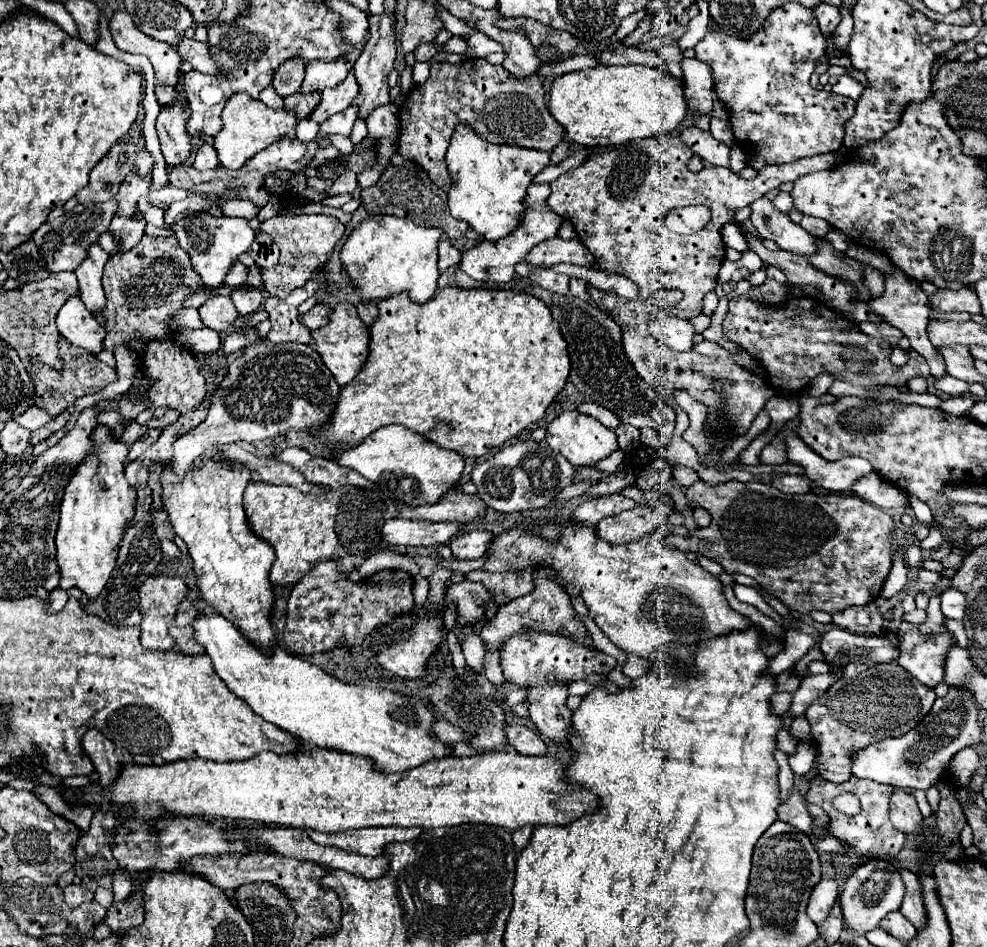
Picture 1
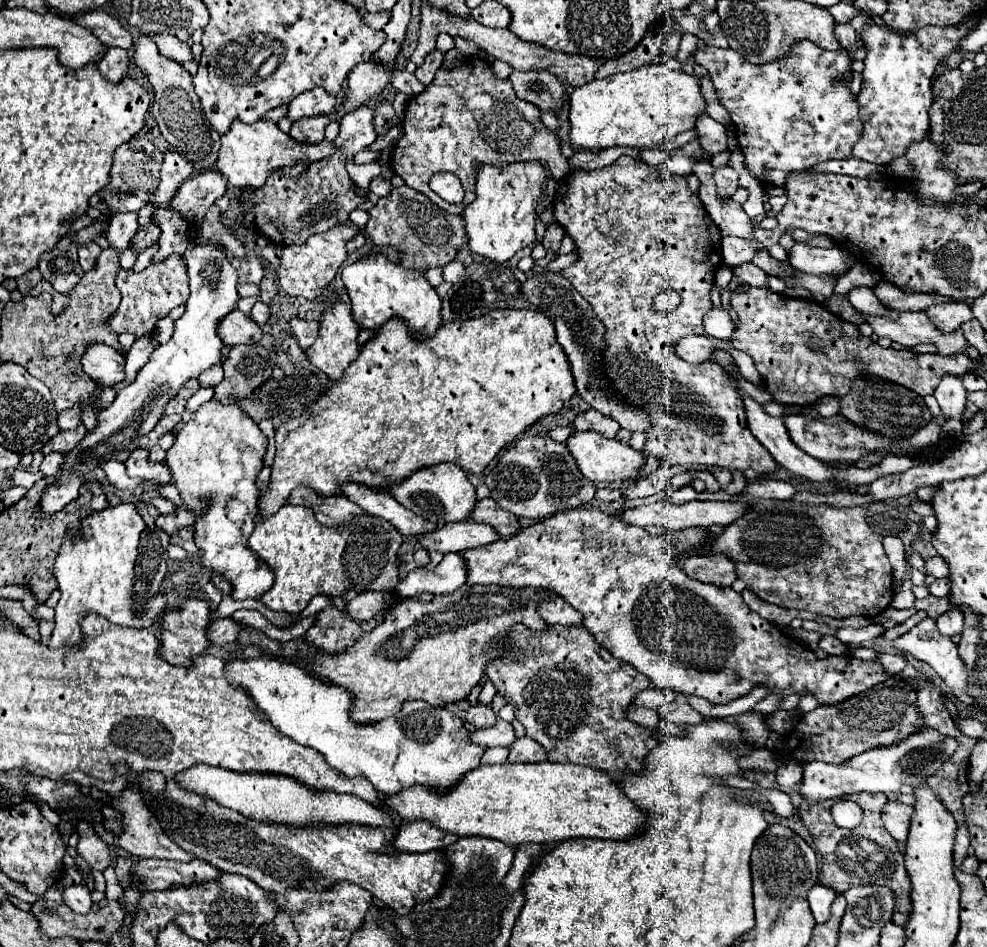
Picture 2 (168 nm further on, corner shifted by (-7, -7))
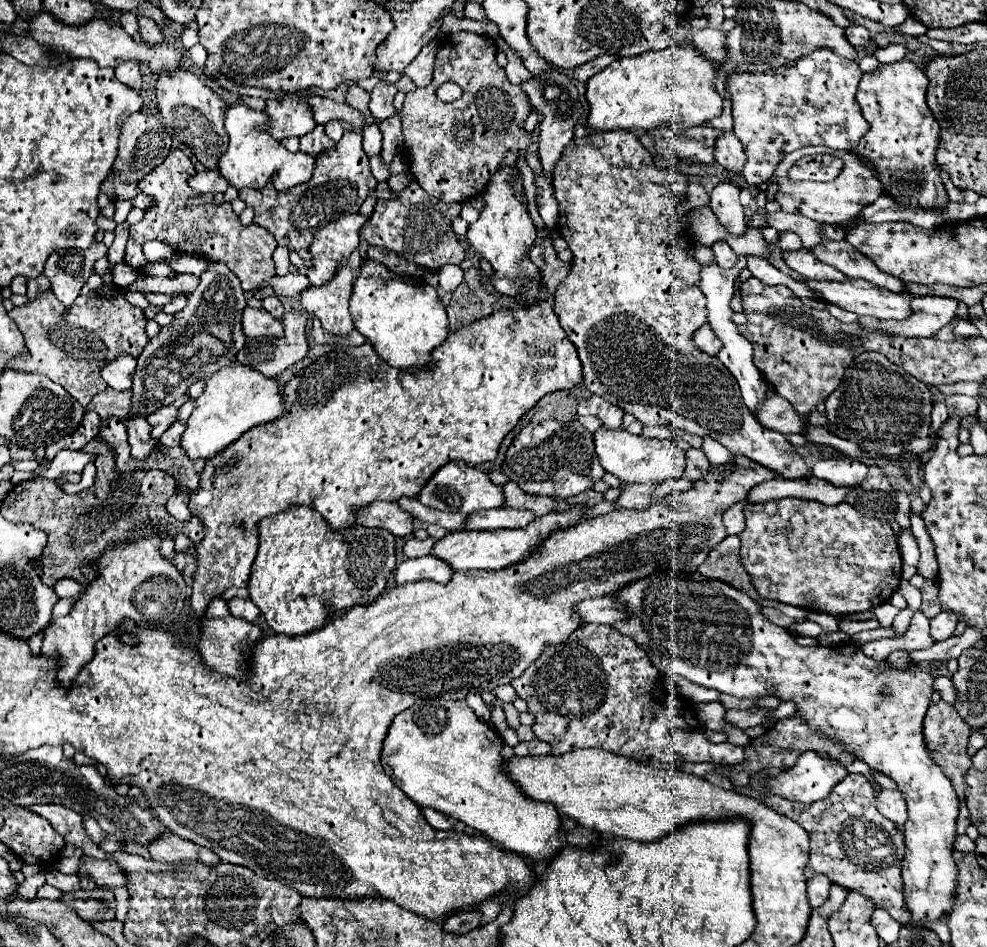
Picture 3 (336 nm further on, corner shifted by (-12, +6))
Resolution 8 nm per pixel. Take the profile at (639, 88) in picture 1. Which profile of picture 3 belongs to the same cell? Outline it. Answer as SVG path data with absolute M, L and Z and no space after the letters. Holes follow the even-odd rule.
M670 45L664 51L648 51L644 55L616 59L612 65L596 73L586 83L586 99L590 105L588 127L598 131L614 131L614 129L650 131L660 125L678 127L678 129L702 125L722 113L722 97L714 89L716 71L718 71L716 65L704 59L696 49L680 47L680 45Z

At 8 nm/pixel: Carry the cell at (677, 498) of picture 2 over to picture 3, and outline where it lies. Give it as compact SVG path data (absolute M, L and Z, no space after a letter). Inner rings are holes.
M688 449L686 451L686 473L684 475L690 481L696 481L698 477L704 477L708 473L708 467L710 467L710 463L708 463L702 449Z

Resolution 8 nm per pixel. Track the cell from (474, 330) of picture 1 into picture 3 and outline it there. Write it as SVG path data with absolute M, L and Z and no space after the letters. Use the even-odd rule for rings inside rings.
M538 301L530 307L520 307L516 311L510 309L500 309L488 317L482 317L480 321L474 321L470 325L464 325L458 331L452 331L446 341L442 345L438 345L432 355L430 355L430 365L426 367L408 367L408 369L396 369L390 367L388 363L384 363L384 359L380 359L374 351L374 347L370 343L364 343L360 347L336 347L334 351L330 351L328 355L322 355L320 359L316 359L312 365L308 365L306 369L302 369L294 379L290 379L284 387L282 393L282 403L284 403L284 415L278 417L272 423L266 425L256 425L254 429L246 431L238 441L234 441L230 447L226 447L220 455L216 455L212 461L206 461L206 467L200 475L200 487L196 491L196 495L190 497L190 513L198 515L204 523L206 535L204 539L196 545L198 551L198 569L194 573L194 585L192 585L192 609L194 615L200 617L206 609L206 605L210 603L210 599L218 597L224 589L230 587L247 588L248 577L250 577L250 569L258 551L258 531L256 531L256 523L268 515L276 515L284 509L288 509L290 505L308 505L312 509L316 509L318 513L322 513L322 517L332 525L332 529L344 529L350 527L352 521L352 509L358 505L368 505L372 501L396 501L400 497L416 497L418 491L422 489L422 485L436 473L436 469L440 469L444 463L454 461L454 459L462 459L468 465L480 465L486 461L494 461L498 455L498 447L502 443L502 439L516 427L518 419L530 411L544 395L552 393L552 391L562 391L562 389L572 389L574 385L578 385L582 381L582 363L578 359L576 347L572 345L572 341L568 341L564 329L560 327L560 321L552 309L550 301Z

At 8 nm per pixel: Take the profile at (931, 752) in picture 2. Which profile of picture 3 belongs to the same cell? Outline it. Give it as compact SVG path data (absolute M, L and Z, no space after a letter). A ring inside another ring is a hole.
M806 751L792 769L768 779L768 783L762 781L762 785L768 785L774 795L786 797L790 801L814 803L828 797L832 787L838 785L846 775L848 771L842 763Z

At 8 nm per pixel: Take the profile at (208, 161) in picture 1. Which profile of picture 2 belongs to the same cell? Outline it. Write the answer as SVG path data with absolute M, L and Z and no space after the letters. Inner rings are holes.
M207 170L199 176L189 178L183 182L179 188L179 198L171 202L173 210L179 210L191 224L199 224L207 212L207 208L225 194L227 190L227 180L215 172Z

